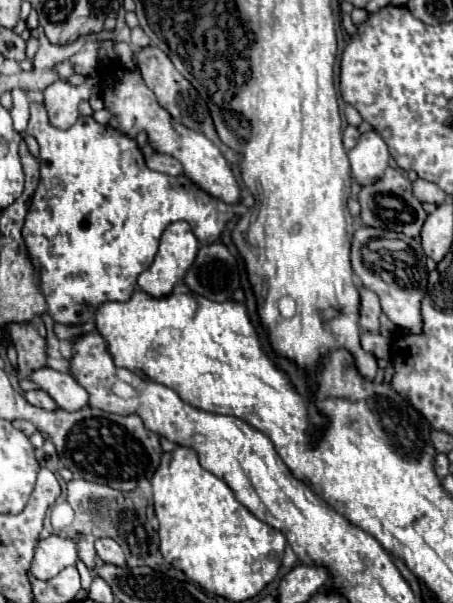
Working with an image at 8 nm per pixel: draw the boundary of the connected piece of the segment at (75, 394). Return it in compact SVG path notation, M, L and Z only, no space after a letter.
M43 367L35 371L31 379L55 399L57 407L65 411L79 411L89 405L89 393L85 393L85 389L77 385L77 379L73 375L59 373L51 367Z

